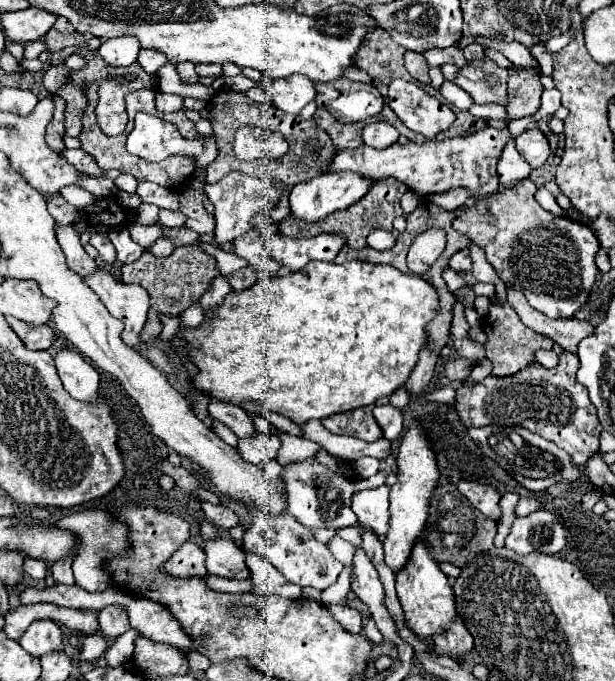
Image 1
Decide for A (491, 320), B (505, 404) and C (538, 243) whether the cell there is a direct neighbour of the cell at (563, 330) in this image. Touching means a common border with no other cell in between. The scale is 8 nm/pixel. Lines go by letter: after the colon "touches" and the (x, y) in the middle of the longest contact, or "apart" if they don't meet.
A: touches (526, 325)
B: touches (570, 353)
C: touches (537, 310)

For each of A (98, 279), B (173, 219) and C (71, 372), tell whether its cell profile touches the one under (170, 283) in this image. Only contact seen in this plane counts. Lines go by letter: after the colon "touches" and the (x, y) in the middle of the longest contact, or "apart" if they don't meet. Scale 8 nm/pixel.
A: touches (148, 302)
B: apart
C: apart

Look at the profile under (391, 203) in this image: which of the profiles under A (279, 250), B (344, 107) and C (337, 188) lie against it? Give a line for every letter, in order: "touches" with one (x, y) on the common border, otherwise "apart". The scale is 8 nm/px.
A: touches (339, 231)
B: apart
C: touches (347, 207)

